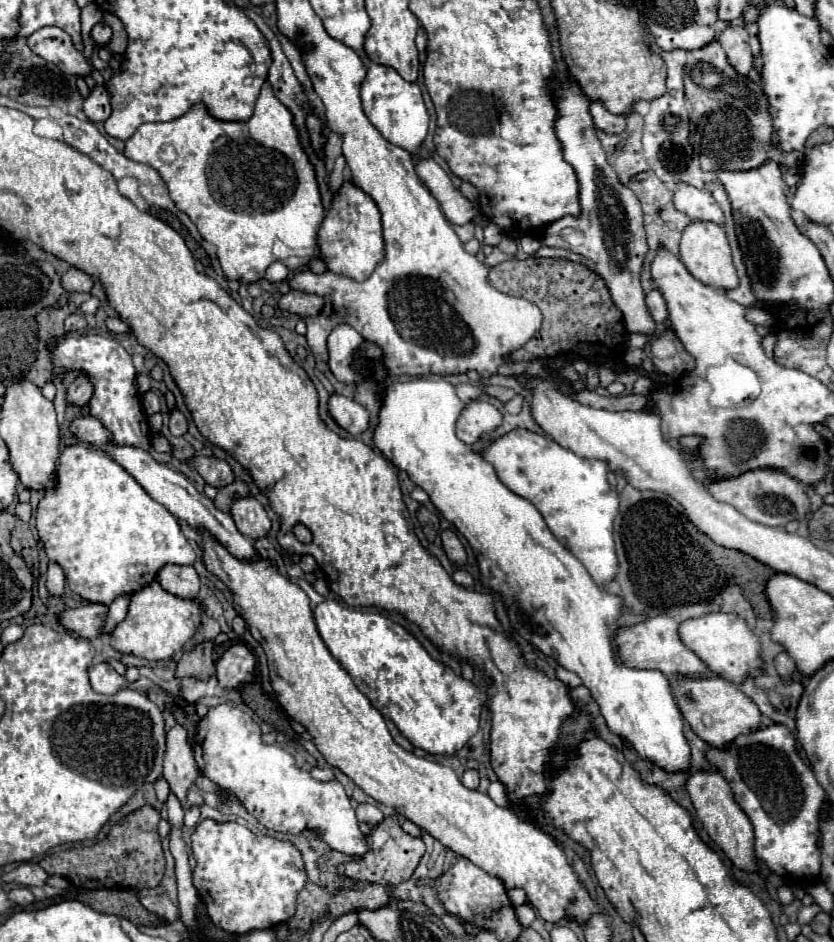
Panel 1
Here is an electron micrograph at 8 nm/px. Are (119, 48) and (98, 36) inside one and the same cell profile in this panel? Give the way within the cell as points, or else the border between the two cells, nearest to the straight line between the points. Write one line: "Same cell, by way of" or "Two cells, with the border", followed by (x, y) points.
Two cells, with the border (102, 22), (112, 29), (111, 40), (109, 41), (109, 43), (107, 43), (107, 46)

